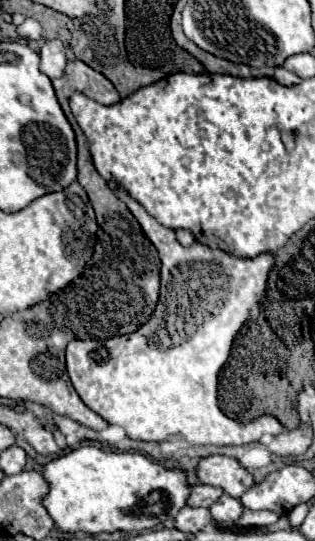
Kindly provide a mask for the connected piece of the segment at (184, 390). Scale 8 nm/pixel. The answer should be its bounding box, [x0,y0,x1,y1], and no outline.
[67,179,285,465]

